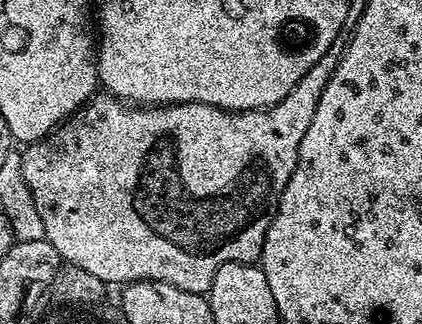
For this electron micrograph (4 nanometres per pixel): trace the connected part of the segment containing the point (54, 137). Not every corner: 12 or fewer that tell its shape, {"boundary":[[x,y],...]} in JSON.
{"boundary":[[342,52],[268,108],[92,96],[21,152],[107,286],[255,264]]}

